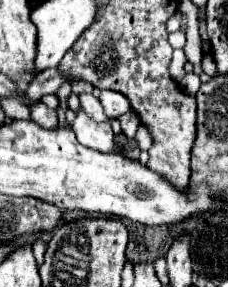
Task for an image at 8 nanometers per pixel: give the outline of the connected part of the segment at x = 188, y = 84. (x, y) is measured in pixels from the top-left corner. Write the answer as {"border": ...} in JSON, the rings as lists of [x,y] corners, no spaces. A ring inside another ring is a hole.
{"border":[[[186,73],[179,84],[187,94],[195,96],[202,82],[200,80],[200,77],[195,73]]]}

